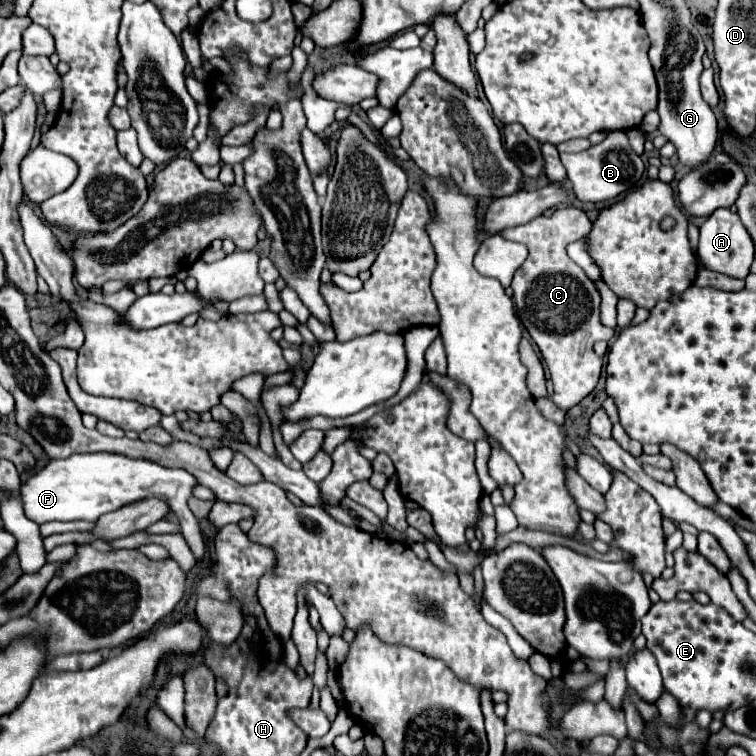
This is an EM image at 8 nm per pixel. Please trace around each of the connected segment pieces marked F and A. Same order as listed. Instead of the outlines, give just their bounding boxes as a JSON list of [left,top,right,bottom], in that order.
[[20,452,196,532],[698,208,754,278]]

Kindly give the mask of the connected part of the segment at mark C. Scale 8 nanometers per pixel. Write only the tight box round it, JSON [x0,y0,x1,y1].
[500,206,614,410]

